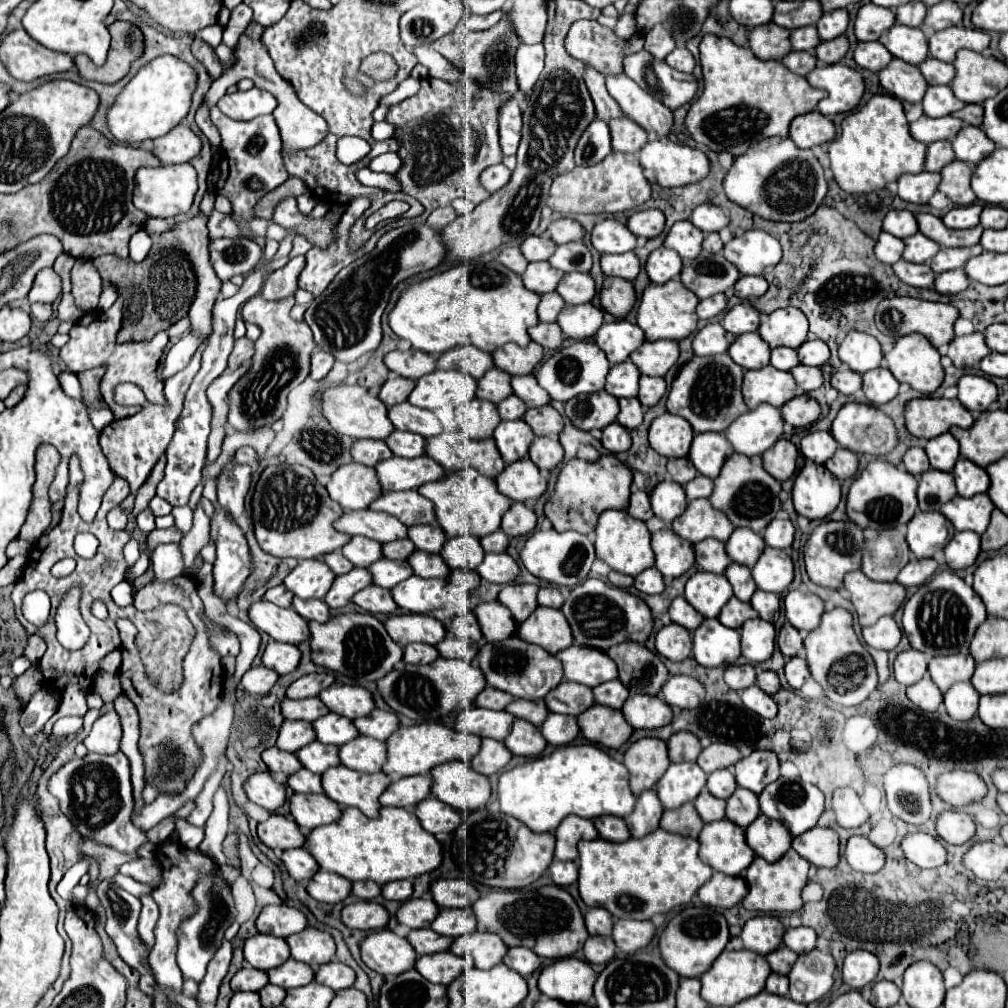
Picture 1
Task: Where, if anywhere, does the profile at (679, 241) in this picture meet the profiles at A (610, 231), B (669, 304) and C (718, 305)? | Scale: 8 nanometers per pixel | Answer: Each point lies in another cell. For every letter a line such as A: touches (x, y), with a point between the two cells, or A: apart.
A: apart
B: apart
C: apart

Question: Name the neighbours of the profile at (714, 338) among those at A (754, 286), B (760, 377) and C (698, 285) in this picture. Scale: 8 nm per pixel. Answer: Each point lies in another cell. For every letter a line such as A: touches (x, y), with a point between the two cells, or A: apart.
A: apart
B: apart
C: apart

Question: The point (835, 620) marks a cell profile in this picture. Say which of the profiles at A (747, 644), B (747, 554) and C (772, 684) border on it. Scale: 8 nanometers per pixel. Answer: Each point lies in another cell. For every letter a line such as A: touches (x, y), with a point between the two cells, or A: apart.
A: apart
B: apart
C: apart

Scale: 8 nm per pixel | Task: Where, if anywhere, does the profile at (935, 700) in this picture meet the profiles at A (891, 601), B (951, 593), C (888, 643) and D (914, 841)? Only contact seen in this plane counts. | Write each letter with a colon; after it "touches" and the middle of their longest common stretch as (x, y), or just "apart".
A: apart
B: apart
C: apart
D: apart

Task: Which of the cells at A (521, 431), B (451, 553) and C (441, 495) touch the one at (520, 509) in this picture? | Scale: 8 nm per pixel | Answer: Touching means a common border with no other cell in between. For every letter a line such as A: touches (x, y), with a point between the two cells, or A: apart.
A: apart
B: apart
C: touches (504, 513)

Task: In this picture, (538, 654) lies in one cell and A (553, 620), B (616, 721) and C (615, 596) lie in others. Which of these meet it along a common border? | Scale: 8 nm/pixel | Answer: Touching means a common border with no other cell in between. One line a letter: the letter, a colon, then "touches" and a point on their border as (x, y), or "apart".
A: touches (535, 643)
B: apart
C: apart

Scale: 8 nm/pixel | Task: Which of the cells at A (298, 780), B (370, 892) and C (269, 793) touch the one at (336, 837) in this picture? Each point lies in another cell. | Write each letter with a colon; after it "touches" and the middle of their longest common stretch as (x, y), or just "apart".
A: apart
B: touches (368, 879)
C: apart

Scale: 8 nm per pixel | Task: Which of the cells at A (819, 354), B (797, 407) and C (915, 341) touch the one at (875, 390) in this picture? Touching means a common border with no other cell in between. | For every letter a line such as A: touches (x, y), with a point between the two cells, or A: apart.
A: apart
B: apart
C: touches (893, 375)

